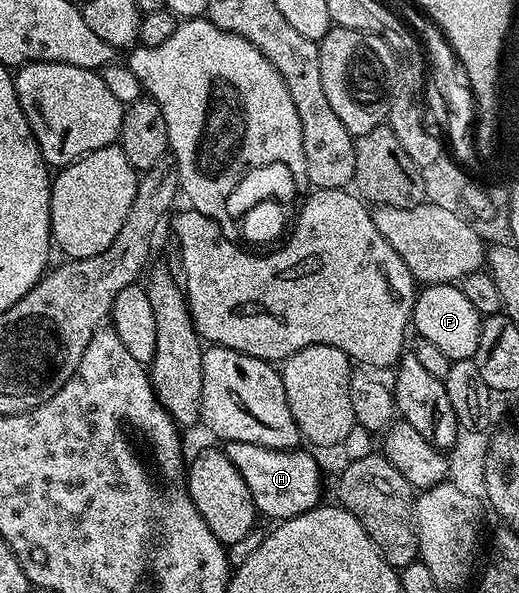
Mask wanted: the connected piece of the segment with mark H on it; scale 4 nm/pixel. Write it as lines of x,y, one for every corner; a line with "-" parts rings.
246,441
224,443
222,450
234,461
234,469
242,473
246,489
250,489
257,512
271,521
293,519
321,502
320,467
311,455
311,450
293,449
290,451
271,451
262,445
250,445

